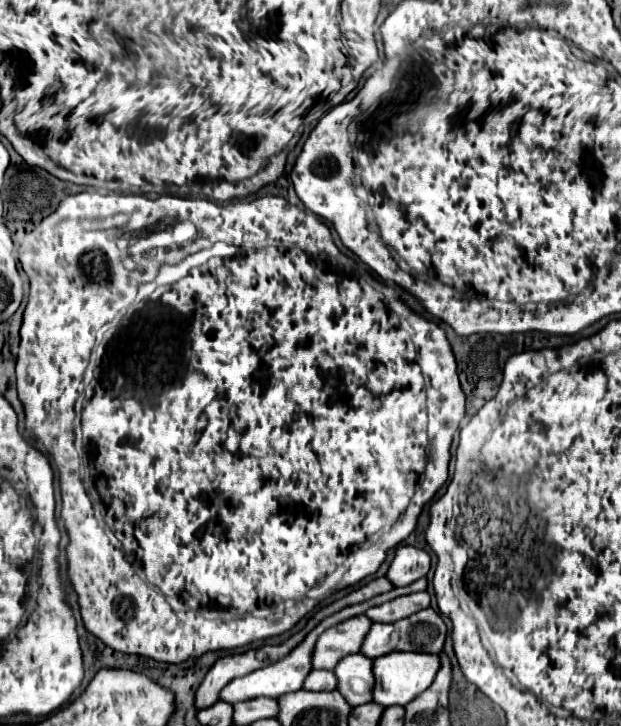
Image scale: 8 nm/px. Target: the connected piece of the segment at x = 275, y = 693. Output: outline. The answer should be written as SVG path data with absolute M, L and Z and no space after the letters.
M424 577L418 579L418 581L414 581L414 583L410 583L410 585L406 585L406 587L394 587L392 591L382 593L382 595L376 595L376 597L364 601L364 603L356 603L356 605L344 607L342 611L338 611L338 613L322 619L322 621L304 637L304 641L302 641L298 647L294 647L284 659L280 659L280 661L276 661L276 663L270 663L270 665L264 667L264 669L252 671L252 673L248 673L248 675L244 675L244 677L234 679L232 683L228 683L228 685L220 691L220 701L238 703L238 701L248 701L248 699L256 699L256 697L272 697L272 699L278 699L278 697L284 695L284 693L298 691L298 689L302 687L304 677L310 673L310 655L312 655L312 649L314 649L314 643L316 643L320 631L324 631L324 629L328 629L328 627L332 627L332 625L336 625L336 623L340 623L340 621L344 621L344 619L348 619L348 617L360 615L360 613L364 613L368 607L380 605L380 603L386 603L386 601L396 599L396 597L400 597L400 595L408 595L408 593L416 593L416 591L426 591L426 579L424 579Z

